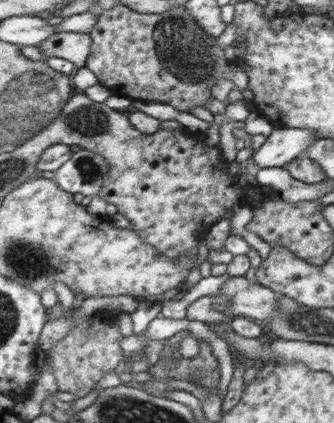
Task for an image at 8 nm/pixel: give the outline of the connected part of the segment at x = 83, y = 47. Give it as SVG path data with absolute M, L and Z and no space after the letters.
M56 32L37 46L41 56L62 58L75 68L84 66L90 51L90 36L79 32Z

